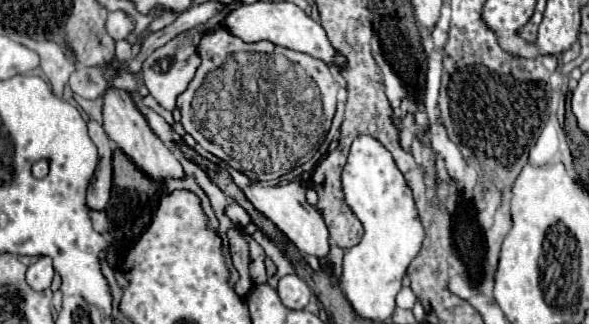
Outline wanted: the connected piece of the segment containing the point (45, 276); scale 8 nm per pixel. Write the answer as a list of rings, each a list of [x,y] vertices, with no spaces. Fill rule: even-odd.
[[[39,257],[33,265],[29,265],[29,269],[27,269],[27,283],[29,283],[35,291],[45,291],[45,289],[49,289],[51,279],[53,279],[51,257]]]

